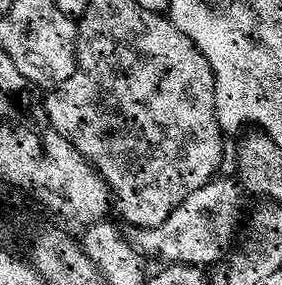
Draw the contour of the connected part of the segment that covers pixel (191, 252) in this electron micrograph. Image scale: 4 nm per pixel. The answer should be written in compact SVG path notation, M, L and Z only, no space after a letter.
M217 177L187 196L170 213L165 223L156 228L143 228L122 222L119 234L133 251L145 257L160 254L171 263L207 267L207 264L226 256L241 221L243 197L245 198L243 188L238 180Z

